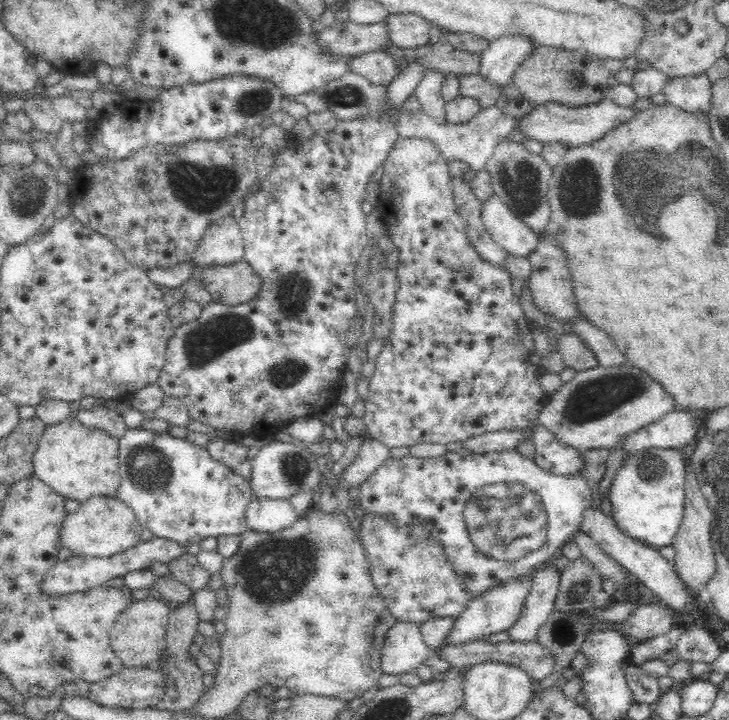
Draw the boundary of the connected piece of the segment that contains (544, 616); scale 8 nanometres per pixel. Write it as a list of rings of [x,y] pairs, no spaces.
[[[551,562],[542,563],[534,574],[534,586],[526,599],[518,621],[507,630],[509,640],[516,642],[536,641],[538,630],[548,621],[555,610],[559,591],[560,574]]]

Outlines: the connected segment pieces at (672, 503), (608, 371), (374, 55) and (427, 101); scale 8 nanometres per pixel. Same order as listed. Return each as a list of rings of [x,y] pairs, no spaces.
[[[652,447],[627,455],[616,470],[609,490],[612,519],[618,530],[656,550],[671,546],[683,516],[685,476],[680,449]]]
[[[629,362],[616,368],[597,367],[577,371],[572,382],[550,394],[539,414],[537,424],[543,426],[564,446],[578,452],[595,448],[614,448],[619,440],[676,408],[672,395],[648,373]]]
[[[382,50],[364,52],[350,60],[350,72],[379,85],[388,85],[398,75],[398,65]]]
[[[430,68],[424,70],[424,76],[416,85],[415,93],[422,103],[422,109],[438,121],[443,120],[445,111],[445,100],[441,97],[441,88],[445,75]]]

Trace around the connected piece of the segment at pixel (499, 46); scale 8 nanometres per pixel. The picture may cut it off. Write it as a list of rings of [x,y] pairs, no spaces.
[[[502,36],[496,39],[480,53],[477,74],[493,86],[503,87],[512,81],[515,70],[530,54],[533,45],[524,37]]]

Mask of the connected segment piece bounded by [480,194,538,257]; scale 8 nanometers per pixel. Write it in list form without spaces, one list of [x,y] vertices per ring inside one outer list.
[[[495,194],[483,202],[480,218],[494,242],[510,254],[526,257],[537,245],[538,234],[520,222]]]

